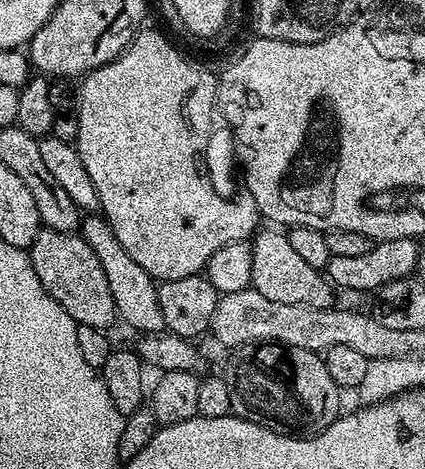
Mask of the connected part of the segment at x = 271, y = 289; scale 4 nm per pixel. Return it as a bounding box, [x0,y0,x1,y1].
[251,228,332,308]

